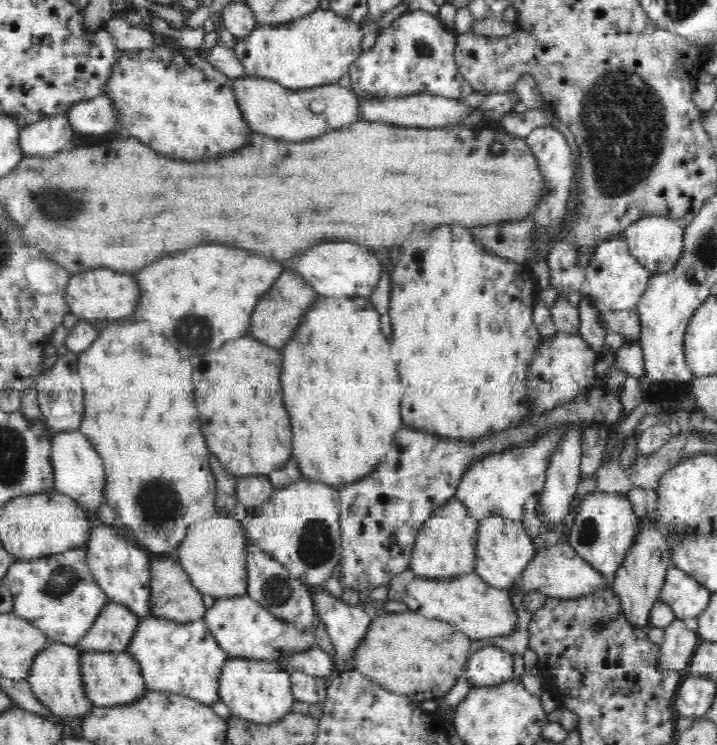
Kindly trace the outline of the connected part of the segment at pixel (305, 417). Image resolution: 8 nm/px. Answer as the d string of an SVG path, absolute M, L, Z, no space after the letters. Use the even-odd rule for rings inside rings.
M324 297L308 312L304 328L292 336L292 342L298 342L298 346L294 346L296 350L284 350L284 404L288 404L288 414L292 416L293 460L305 480L334 488L358 482L386 459L396 436L404 428L400 410L404 388L398 382L391 342L384 336L380 324L380 314L367 298Z

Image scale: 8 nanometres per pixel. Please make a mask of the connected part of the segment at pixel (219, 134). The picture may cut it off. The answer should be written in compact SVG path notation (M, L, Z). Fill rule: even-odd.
M164 46L124 51L114 64L114 72L104 93L115 100L120 111L120 126L115 131L118 136L138 137L150 148L156 148L156 152L174 160L212 160L238 152L254 134L254 129L244 119L231 82L230 77L200 55L174 54L174 50Z

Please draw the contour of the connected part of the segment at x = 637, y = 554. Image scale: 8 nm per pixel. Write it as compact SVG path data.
M642 519L642 530L636 538L636 544L627 552L624 564L612 575L612 590L620 600L620 610L633 628L650 628L651 610L659 599L664 586L667 570L672 566L671 551L665 535L665 529L659 522Z

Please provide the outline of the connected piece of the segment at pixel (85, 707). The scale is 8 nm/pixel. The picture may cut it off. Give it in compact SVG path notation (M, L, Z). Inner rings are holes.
M51 641L47 648L37 656L27 676L32 692L51 714L61 720L65 718L84 718L94 710L90 697L86 695L82 677L82 656L76 646L68 646Z

